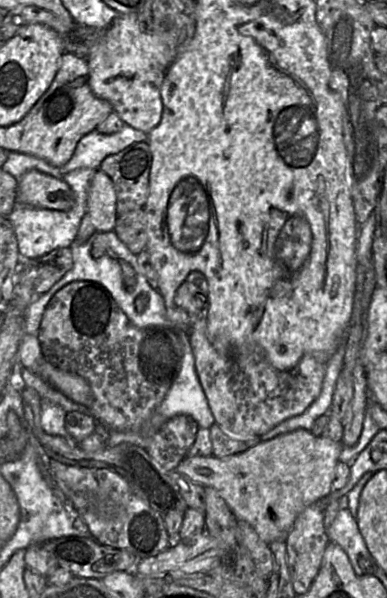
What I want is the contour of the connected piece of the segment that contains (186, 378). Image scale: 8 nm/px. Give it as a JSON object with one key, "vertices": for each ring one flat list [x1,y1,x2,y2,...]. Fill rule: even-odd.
{"vertices":[[182,331,182,339,180,343,182,347,182,358,179,371,165,398,157,407,150,422,144,426,141,434,125,433,108,429,108,446,117,446,122,443,128,443,145,449,145,447,148,445,148,438,151,437,167,420,176,415,188,415,192,417,197,422,199,428,203,429,209,429,215,423,215,419,212,415,209,404,207,402,207,398,196,373,195,358,188,338,188,334,184,331]]}

